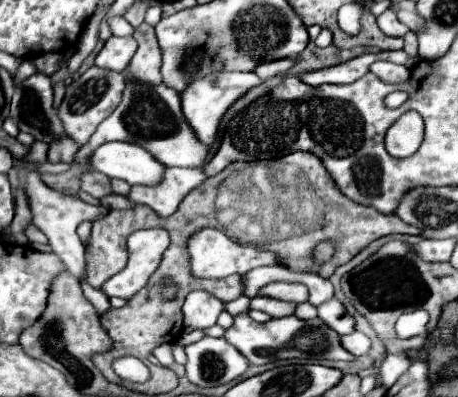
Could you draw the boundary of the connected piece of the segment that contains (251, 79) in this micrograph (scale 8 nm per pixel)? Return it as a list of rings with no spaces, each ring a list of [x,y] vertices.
[[[233,71],[233,73],[211,73],[203,79],[197,79],[193,81],[193,85],[189,85],[189,89],[181,95],[181,103],[183,103],[183,113],[185,113],[185,119],[189,121],[189,125],[195,129],[197,137],[203,141],[203,143],[215,143],[217,139],[217,133],[219,133],[219,125],[221,125],[221,119],[223,115],[227,113],[227,109],[237,101],[241,99],[249,89],[261,85],[263,81],[255,75],[255,73],[239,73],[239,71]]]

